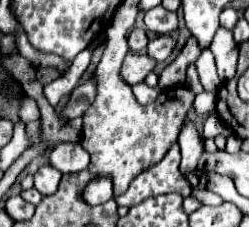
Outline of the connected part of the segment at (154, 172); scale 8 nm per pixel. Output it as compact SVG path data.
M174 144L168 150L168 154L164 156L162 162L158 162L156 166L150 166L140 176L136 176L134 182L130 184L130 188L122 196L118 196L116 202L118 202L118 206L132 208L132 206L138 206L140 202L144 202L146 198L170 194L170 192L176 192L184 198L192 192L190 182L180 172L180 148L178 148L178 144Z

